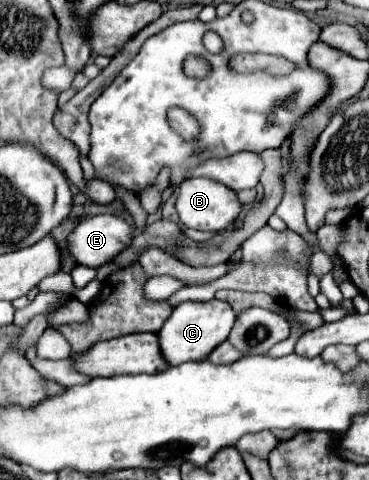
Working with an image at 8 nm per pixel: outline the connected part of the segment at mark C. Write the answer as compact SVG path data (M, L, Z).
M210 300L210 302L182 302L172 310L172 316L162 326L160 334L160 348L164 358L170 366L188 362L188 360L204 360L208 354L228 338L234 326L236 314L228 302Z

